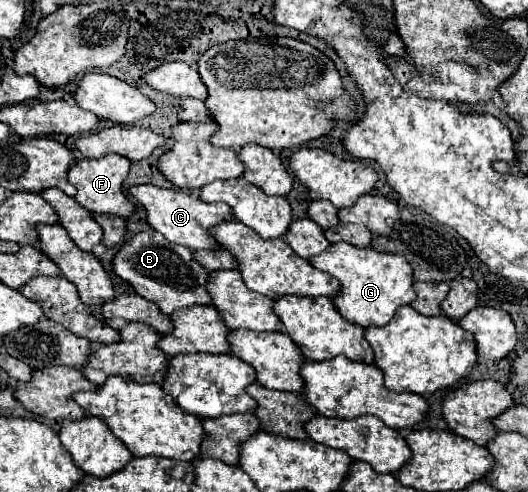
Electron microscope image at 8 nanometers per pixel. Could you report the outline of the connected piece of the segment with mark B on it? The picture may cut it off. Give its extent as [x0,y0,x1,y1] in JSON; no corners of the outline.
[112,232,210,314]

